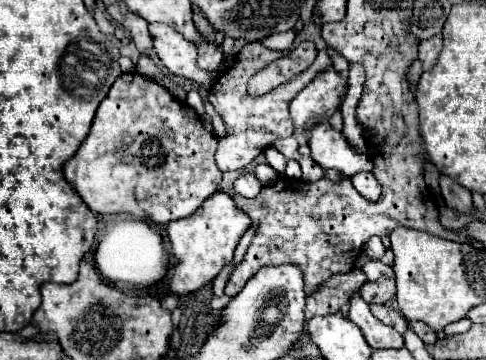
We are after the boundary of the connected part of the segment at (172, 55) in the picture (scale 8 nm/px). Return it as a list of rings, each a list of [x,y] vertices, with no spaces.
[[[150,24],[150,36],[154,40],[156,54],[172,74],[190,78],[204,88],[214,84],[216,74],[212,76],[210,72],[204,72],[196,66],[196,46],[192,42],[180,38],[180,34],[168,24]]]

